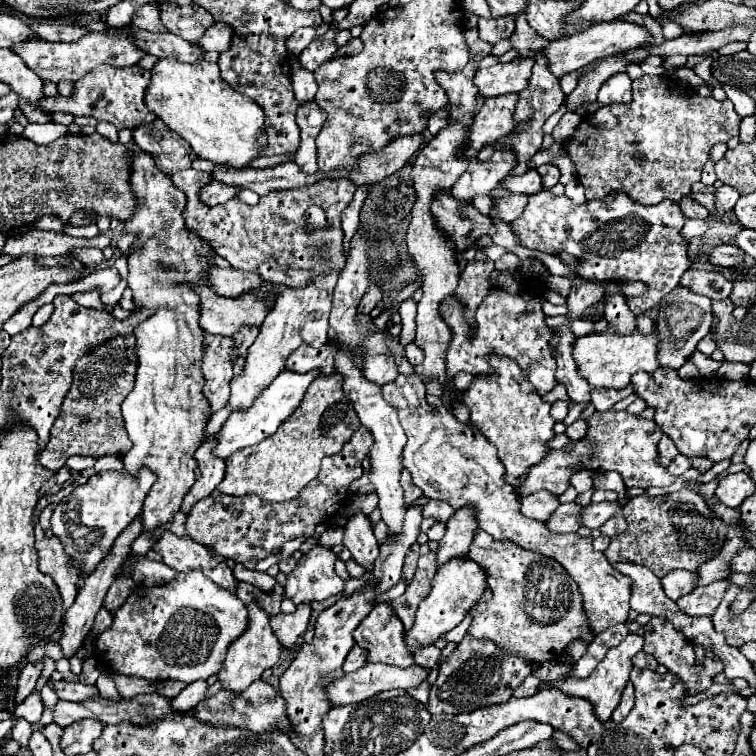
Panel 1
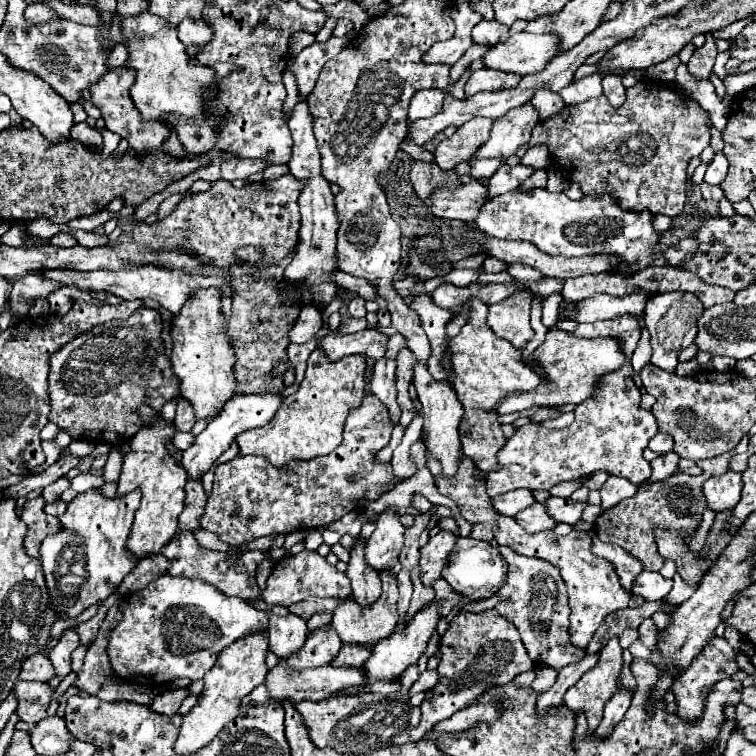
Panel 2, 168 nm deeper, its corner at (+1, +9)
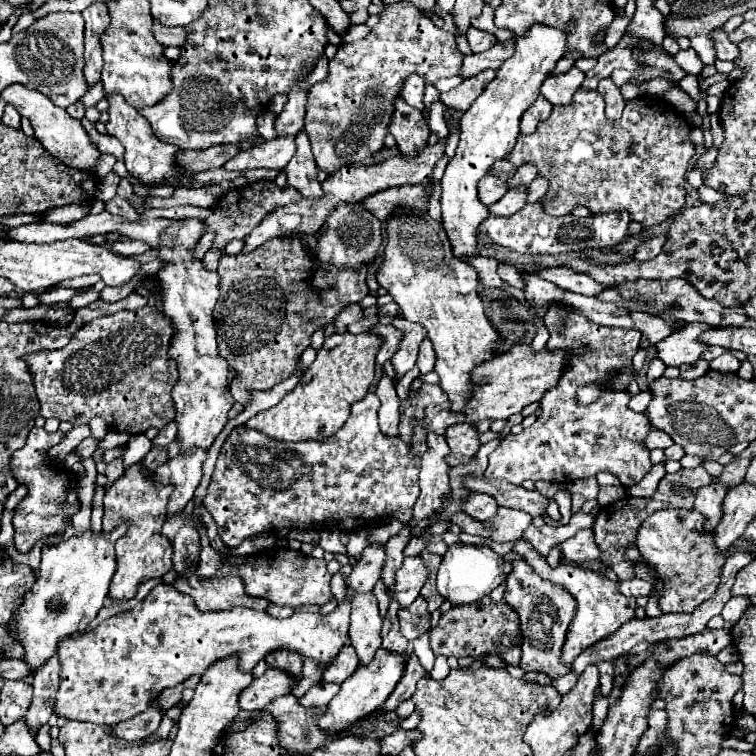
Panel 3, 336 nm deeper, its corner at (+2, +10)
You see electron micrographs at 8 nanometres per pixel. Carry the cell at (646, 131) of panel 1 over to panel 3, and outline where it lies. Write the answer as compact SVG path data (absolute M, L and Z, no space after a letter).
M579 88L573 96L573 102L569 106L555 106L553 108L553 114L547 118L547 122L541 122L537 126L537 130L529 136L517 136L517 144L513 148L513 152L507 156L509 162L513 162L515 166L521 166L523 162L533 162L539 170L539 176L545 176L549 180L549 192L545 194L545 200L549 200L549 210L553 212L553 216L563 216L563 214L569 214L577 204L583 204L587 206L593 214L601 214L601 212L615 212L615 210L627 210L631 220L635 222L641 222L645 228L651 228L655 224L661 224L665 222L667 218L675 216L677 212L681 212L681 208L685 206L685 196L687 196L687 190L685 190L685 174L689 170L689 160L691 156L695 154L695 144L689 140L689 132L691 132L691 126L689 122L683 118L681 112L669 108L667 104L661 104L657 102L655 96L637 96L633 100L627 102L625 110L623 110L623 116L619 120L609 120L603 112L603 96L597 92L597 90L585 90L585 88Z

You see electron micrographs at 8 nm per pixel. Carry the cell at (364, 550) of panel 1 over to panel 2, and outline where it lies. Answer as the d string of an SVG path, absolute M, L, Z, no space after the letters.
M356 537L356 545L350 551L350 563L346 577L352 583L352 597L358 605L370 607L380 597L380 577L364 561L364 541Z

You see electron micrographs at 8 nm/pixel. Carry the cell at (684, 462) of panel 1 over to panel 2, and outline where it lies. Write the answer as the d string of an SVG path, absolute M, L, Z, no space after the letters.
M674 451L656 457L656 459L650 463L650 465L652 465L652 475L650 475L650 479L648 479L646 483L652 485L652 483L656 483L656 481L666 479L668 475L674 475L674 473L678 471L678 461L680 461L680 455L674 453Z

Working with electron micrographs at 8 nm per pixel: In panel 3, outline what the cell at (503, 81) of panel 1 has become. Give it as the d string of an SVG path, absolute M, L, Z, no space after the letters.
M485 70L485 72L479 72L477 76L471 76L467 80L463 80L457 88L445 92L441 96L441 102L445 106L451 106L451 108L461 108L461 110L467 110L469 104L473 104L473 100L487 88L487 84L493 80L495 76L495 70Z

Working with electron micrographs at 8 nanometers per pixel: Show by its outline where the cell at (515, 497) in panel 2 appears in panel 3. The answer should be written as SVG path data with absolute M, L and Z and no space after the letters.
M471 494L463 506L463 512L467 512L475 520L489 520L497 514L499 504L493 496L489 494Z

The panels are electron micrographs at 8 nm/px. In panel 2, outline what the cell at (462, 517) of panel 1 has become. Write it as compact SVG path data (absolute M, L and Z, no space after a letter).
M440 531L420 549L420 573L422 585L432 585L442 569L446 567L446 559L452 553L456 537L450 531Z

